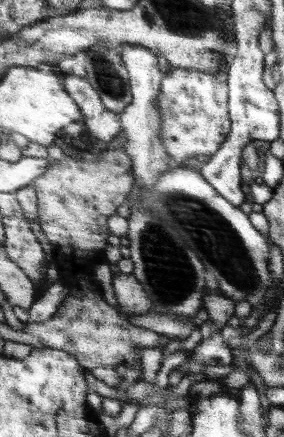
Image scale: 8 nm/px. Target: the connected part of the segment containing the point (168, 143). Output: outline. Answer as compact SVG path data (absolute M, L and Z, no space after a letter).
M229 64L220 66L220 74L205 74L170 66L163 79L163 91L158 96L158 108L163 118L164 148L176 165L198 154L213 155L230 132L231 121L227 106L227 77Z

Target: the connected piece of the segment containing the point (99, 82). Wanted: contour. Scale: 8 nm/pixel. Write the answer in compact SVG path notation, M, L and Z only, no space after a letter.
M123 43L116 48L94 46L85 50L88 58L86 78L98 92L102 104L118 114L132 101L129 77L121 58L124 50L128 48L131 45Z

